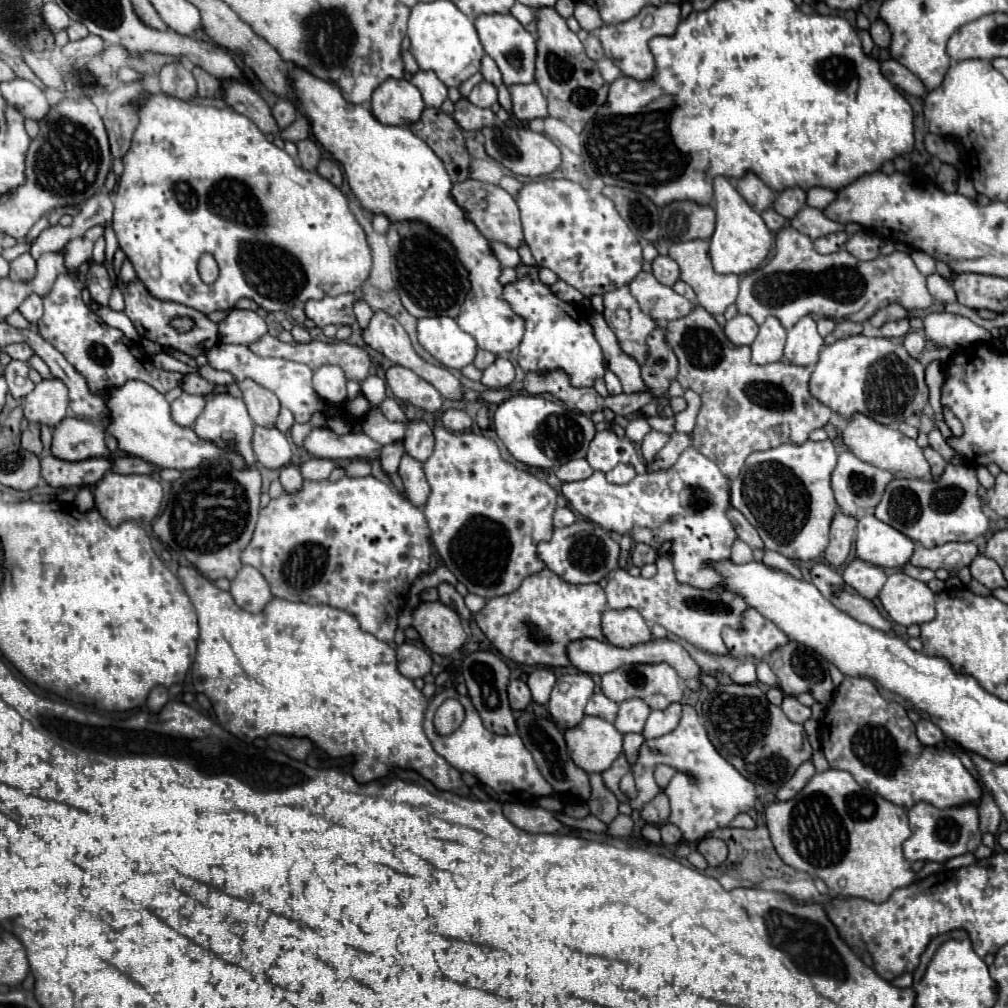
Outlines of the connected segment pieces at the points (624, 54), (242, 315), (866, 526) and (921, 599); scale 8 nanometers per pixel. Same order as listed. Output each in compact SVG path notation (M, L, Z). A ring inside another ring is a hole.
M661 4L661 6L645 6L635 18L631 18L627 22L601 26L597 34L599 34L599 40L603 44L605 58L613 60L625 76L631 76L637 80L651 78L653 70L655 70L655 60L653 60L653 54L649 50L649 40L657 34L663 34L663 36L673 34L677 24L679 24L679 18L681 18L679 6Z
M233 310L219 322L221 342L227 344L251 344L267 334L265 320L253 310Z
M865 514L857 524L855 552L863 562L881 568L903 568L915 550L913 540L905 538L893 526L877 520L873 514Z
M893 572L887 578L879 598L897 624L925 624L935 618L935 600L929 586L903 572Z

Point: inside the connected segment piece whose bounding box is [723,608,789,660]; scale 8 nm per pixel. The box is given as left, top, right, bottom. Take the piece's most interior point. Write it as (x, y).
(760, 637)

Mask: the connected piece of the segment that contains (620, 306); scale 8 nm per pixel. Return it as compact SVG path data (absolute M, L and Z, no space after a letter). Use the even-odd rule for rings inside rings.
M627 286L603 294L603 304L603 316L609 328L615 332L619 348L627 356L643 364L647 360L645 338L657 328L657 322L649 314L641 312L637 300L631 296Z

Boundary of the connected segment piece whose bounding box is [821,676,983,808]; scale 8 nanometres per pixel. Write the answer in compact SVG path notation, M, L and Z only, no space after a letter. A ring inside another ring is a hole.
M847 676L837 688L835 698L827 706L825 714L827 714L825 716L827 726L821 726L821 740L823 740L821 748L825 750L823 754L827 756L829 766L849 772L859 786L871 790L873 794L879 794L881 798L903 808L909 808L913 806L913 802L923 802L923 800L927 800L933 806L957 806L957 802L977 802L977 804L981 802L981 794L983 794L981 786L967 772L961 760L943 746L937 748L937 746L921 744L915 734L915 724L907 716L907 710L893 700L885 700L869 678ZM873 732L875 736L883 732L885 738L877 740L873 738Z

